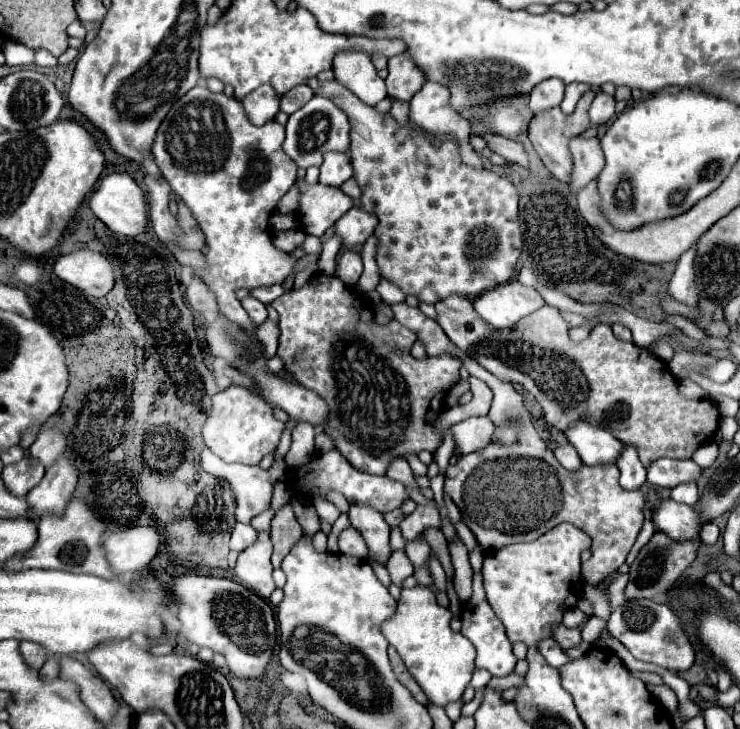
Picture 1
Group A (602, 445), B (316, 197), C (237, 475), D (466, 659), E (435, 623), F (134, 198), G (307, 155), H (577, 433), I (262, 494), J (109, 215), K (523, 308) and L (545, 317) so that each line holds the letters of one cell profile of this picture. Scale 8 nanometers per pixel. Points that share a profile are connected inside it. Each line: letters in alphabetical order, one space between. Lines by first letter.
A H
B
C I
D E
F J
G
K
L

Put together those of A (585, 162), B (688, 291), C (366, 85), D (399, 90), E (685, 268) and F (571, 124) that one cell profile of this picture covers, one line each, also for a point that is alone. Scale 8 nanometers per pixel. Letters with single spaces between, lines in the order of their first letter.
A
B E
C
D
F

